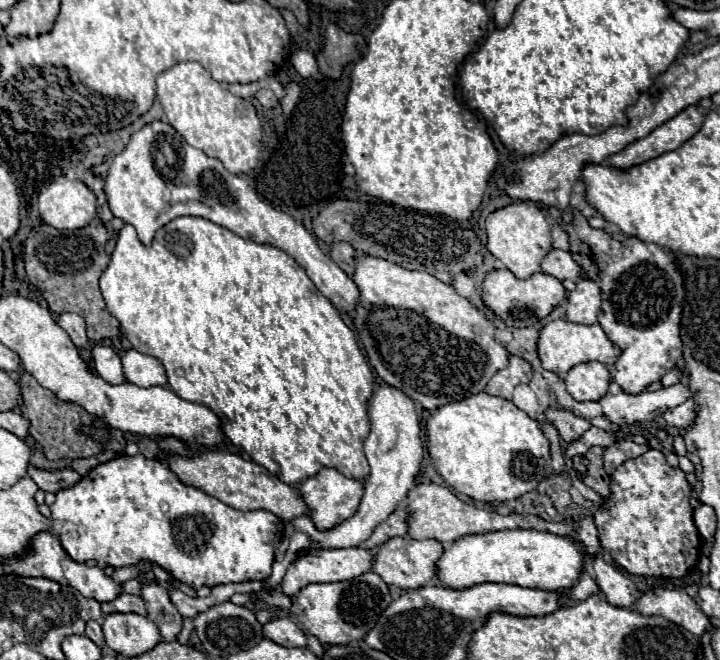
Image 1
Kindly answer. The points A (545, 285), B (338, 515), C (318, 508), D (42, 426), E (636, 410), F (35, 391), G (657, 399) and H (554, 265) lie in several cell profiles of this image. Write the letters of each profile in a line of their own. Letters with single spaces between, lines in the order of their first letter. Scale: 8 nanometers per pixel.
A
B C
D F
E G
H

